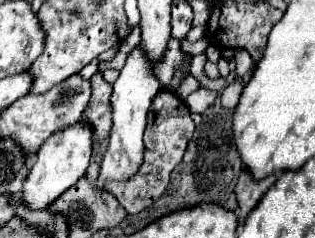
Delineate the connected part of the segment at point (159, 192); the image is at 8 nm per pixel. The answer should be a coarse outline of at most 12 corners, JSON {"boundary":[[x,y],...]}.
{"boundary":[[159,92],[145,130],[145,162],[105,184],[127,214],[163,196],[195,124],[187,104]]}

